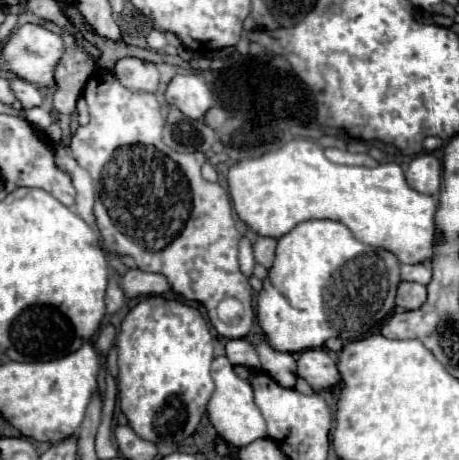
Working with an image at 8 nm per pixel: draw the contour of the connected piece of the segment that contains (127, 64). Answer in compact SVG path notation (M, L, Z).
M124 57L116 63L114 75L122 85L126 85L132 91L148 91L154 93L158 89L160 73L154 63L136 59L136 57Z

